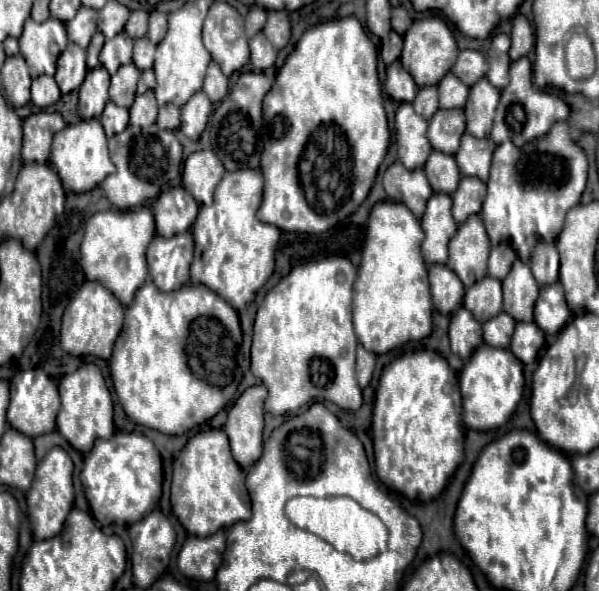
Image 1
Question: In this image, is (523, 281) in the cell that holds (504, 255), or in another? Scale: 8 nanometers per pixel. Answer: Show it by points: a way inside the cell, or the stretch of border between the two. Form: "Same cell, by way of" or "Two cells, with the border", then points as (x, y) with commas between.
Two cells, with the border (501, 281), (510, 273), (514, 260), (516, 260), (517, 257)

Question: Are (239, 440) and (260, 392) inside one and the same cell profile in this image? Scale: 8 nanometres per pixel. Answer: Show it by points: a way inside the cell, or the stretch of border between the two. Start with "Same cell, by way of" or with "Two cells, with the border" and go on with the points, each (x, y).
Same cell, by way of (238, 438)

